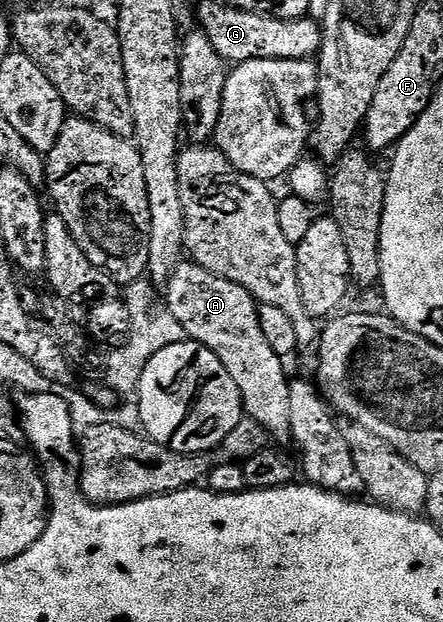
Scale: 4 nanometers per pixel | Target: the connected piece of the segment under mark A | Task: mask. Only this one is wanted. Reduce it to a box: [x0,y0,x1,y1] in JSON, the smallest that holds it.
[164,260,291,438]

